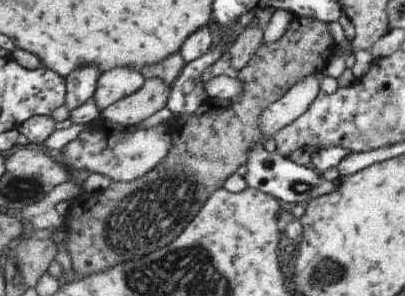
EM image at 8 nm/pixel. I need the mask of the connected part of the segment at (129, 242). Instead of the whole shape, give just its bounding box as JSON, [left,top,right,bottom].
[65,17,334,278]

